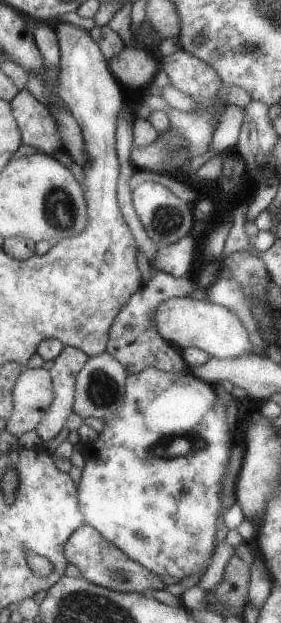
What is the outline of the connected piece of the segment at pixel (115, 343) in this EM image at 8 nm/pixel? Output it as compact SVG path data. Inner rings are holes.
M157 271L149 282L137 288L112 321L106 352L115 356L115 359L127 368L129 374L143 371L146 367L166 372L189 371L189 365L184 360L181 350L165 341L155 329L152 313L160 303L177 296L187 296L195 288L196 283L192 278L176 278L168 273Z

